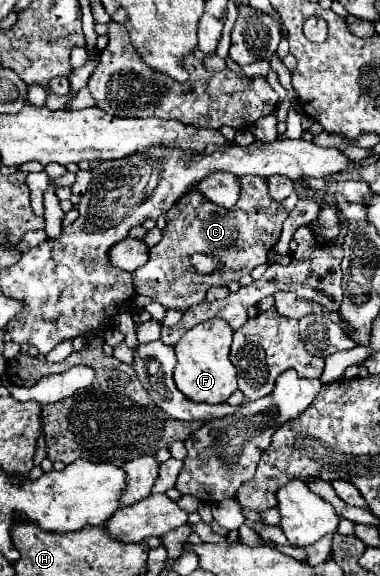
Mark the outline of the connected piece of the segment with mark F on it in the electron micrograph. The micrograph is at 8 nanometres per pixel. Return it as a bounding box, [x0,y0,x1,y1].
[175,319,237,403]

